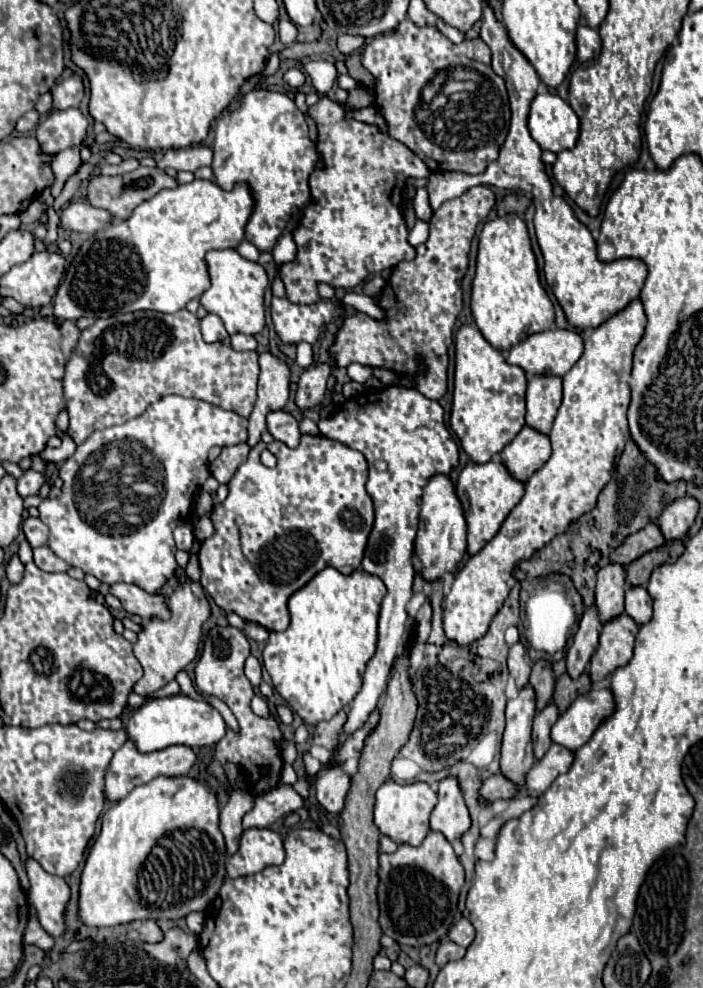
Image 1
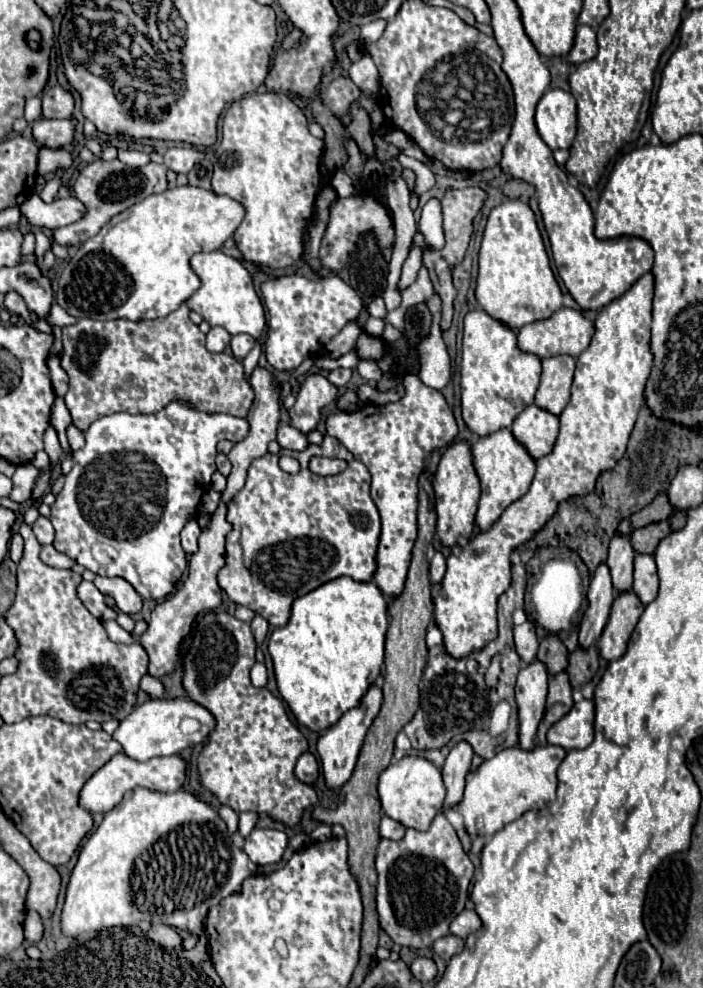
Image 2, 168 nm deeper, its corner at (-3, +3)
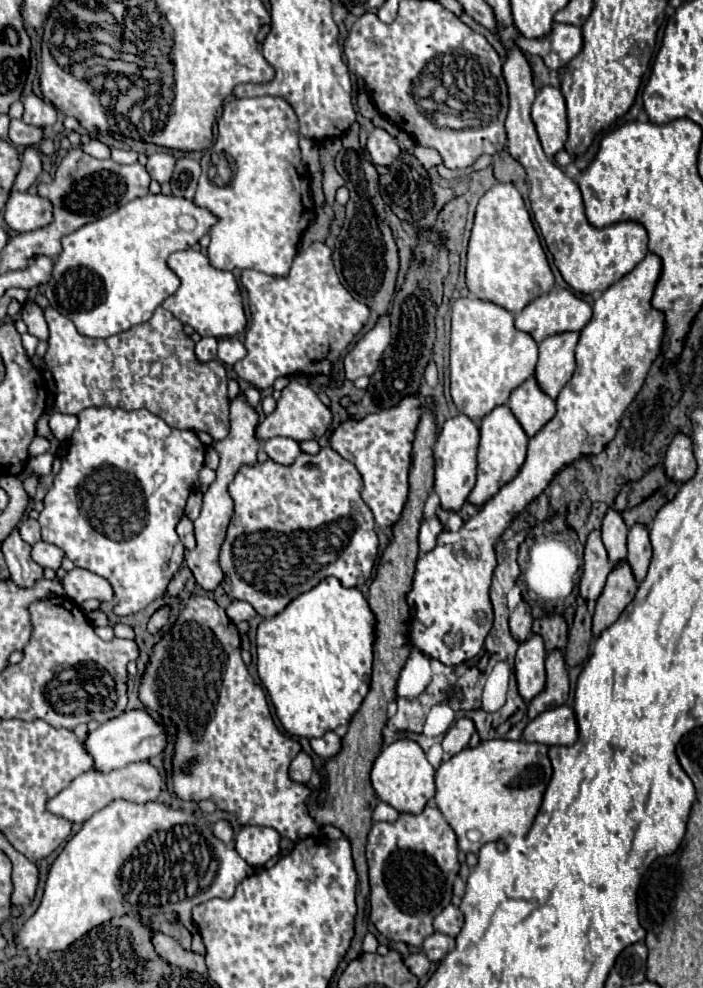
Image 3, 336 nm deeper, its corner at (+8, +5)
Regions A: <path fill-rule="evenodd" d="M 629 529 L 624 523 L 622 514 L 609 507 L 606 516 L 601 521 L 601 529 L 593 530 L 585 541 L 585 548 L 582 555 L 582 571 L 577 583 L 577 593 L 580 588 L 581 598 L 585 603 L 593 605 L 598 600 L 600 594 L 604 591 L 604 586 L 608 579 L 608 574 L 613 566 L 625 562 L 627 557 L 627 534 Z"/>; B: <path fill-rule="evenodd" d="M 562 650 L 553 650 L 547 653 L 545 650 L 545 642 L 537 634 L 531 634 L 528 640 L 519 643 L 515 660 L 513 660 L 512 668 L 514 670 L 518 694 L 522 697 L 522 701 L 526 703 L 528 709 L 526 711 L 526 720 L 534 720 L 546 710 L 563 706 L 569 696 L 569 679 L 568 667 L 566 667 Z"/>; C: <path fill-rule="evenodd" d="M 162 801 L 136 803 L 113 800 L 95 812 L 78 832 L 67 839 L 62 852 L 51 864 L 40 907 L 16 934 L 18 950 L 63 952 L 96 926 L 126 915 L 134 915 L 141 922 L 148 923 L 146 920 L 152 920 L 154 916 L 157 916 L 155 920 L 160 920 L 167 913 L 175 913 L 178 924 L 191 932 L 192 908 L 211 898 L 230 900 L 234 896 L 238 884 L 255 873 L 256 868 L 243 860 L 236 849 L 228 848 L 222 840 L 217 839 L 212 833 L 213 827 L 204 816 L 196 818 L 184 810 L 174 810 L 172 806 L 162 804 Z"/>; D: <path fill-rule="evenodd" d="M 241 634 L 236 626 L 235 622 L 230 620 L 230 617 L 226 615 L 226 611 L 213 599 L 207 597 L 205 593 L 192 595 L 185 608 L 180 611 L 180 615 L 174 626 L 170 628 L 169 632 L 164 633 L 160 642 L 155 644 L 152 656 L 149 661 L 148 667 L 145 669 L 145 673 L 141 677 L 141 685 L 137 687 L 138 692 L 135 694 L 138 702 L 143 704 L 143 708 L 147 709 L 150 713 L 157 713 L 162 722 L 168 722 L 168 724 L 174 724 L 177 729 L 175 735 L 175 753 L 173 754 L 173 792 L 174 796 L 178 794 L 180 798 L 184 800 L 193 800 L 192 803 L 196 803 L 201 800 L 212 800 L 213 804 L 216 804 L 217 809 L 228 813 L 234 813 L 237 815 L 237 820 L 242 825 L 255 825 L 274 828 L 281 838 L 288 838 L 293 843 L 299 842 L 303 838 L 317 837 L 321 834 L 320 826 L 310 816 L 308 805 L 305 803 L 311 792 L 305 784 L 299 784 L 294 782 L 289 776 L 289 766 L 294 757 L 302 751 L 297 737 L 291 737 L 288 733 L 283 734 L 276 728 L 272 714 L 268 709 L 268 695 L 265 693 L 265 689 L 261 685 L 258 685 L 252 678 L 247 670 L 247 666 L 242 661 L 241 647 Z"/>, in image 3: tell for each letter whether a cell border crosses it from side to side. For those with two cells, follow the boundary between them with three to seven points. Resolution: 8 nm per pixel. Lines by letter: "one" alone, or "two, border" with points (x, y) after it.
A: two, border (600, 530), (600, 539), (603, 543), (607, 559), (613, 565)
B: two, border (547, 653), (544, 658), (545, 682), (543, 688), (526, 704)
C: one
D: one

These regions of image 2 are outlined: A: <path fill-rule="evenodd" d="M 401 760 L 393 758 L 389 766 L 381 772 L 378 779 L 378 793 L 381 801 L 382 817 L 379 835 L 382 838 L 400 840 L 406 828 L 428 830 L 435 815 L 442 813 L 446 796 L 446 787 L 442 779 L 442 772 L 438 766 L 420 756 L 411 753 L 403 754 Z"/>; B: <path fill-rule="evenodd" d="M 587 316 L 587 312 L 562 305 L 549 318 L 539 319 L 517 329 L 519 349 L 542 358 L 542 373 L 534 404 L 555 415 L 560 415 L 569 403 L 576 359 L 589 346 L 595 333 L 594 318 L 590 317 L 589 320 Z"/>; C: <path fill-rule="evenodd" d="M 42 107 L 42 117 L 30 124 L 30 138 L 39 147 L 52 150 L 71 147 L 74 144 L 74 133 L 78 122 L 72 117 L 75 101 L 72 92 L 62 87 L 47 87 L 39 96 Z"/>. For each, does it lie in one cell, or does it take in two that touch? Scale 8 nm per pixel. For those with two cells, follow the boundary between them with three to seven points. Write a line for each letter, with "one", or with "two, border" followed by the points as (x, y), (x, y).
A: two, border (383, 814), (396, 819), (405, 829)
B: two, border (576, 358), (567, 353), (560, 353), (542, 359)
C: two, border (41, 117), (57, 118), (72, 117)

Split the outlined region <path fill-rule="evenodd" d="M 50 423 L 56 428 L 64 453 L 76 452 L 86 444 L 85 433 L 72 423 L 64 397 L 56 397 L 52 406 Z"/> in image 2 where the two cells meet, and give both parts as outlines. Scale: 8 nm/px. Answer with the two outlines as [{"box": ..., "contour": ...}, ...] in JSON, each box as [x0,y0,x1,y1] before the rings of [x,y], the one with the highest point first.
[{"box":[50,397,72,453],"contour":[[[64,397],[55,398],[50,423],[56,428],[62,450],[64,450],[64,453],[68,453],[70,446],[66,436],[66,427],[69,423],[72,423],[72,419],[69,409],[67,409],[67,405],[65,404]]]},{"box":[66,423,86,452],"contour":[[[69,423],[66,427],[66,436],[68,438],[68,443],[70,446],[70,451],[76,452],[86,444],[85,433],[80,430],[73,423]]]}]

